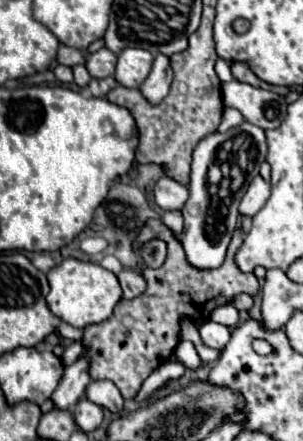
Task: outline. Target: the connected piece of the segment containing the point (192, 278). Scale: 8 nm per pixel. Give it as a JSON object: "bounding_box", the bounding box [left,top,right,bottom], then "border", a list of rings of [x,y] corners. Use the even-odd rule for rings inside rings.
{"bounding_box":[81,219,259,399],"border":[[[149,219],[133,241],[133,251],[141,255],[143,243],[151,239],[163,239],[167,243],[167,259],[161,267],[153,269],[147,263],[141,263],[147,289],[135,299],[121,299],[109,319],[97,325],[83,329],[81,345],[87,349],[85,357],[89,361],[91,381],[109,379],[117,385],[125,399],[133,399],[139,391],[143,379],[165,361],[165,351],[175,351],[179,345],[179,333],[183,321],[201,323],[211,317],[211,313],[235,299],[235,295],[247,293],[255,297],[259,293],[259,281],[251,273],[241,273],[233,261],[235,251],[243,243],[241,229],[233,231],[233,239],[227,249],[227,257],[217,269],[197,269],[193,267],[183,251],[179,237],[161,221]],[[207,297],[207,299],[201,299]]]}

